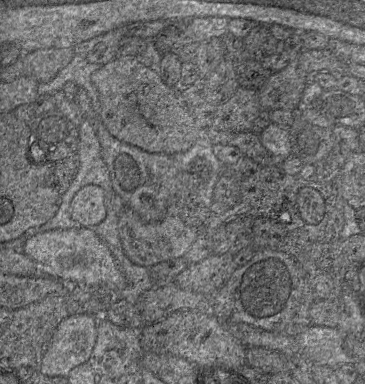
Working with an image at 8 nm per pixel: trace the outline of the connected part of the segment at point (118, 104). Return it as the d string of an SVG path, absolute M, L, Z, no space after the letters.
M140 57L114 58L91 75L91 82L99 97L99 117L108 132L118 140L150 153L176 154L188 150L202 135L193 110L179 95L180 88L168 86L156 68L151 68Z

